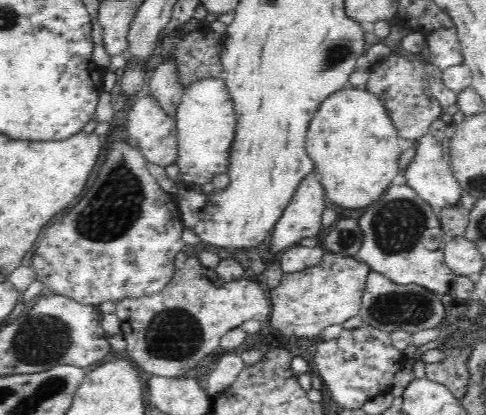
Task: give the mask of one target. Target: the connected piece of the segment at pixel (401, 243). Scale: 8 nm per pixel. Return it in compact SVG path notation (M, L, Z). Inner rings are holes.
M390 185L378 201L356 211L358 229L362 232L362 241L354 258L366 263L371 271L385 275L392 283L400 285L414 284L431 291L434 295L446 295L451 292L455 274L446 266L442 245L446 238L441 233L435 219L434 207L422 200L414 190L406 185Z

